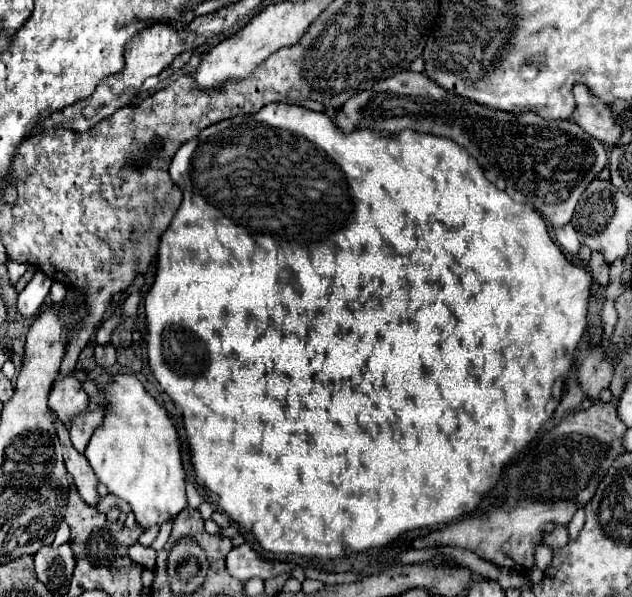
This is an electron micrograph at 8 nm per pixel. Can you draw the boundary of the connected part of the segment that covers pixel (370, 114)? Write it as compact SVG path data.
M401 71L399 75L383 79L373 89L361 91L359 95L351 97L337 113L335 123L345 133L355 131L357 127L373 129L373 131L391 131L391 133L413 129L429 135L447 137L459 143L463 149L467 149L467 153L473 155L485 171L491 169L491 173L505 179L509 183L509 195L515 201L525 203L535 211L539 211L551 227L563 227L571 221L579 197L583 195L587 185L597 177L597 173L607 165L605 145L593 139L591 135L585 137L585 131L571 119L553 121L553 119L543 119L533 111L511 115L509 111L479 107L479 103L469 103L469 99L463 99L461 95L451 95L451 91L443 91L443 87L439 87L425 73L415 73L415 71Z

